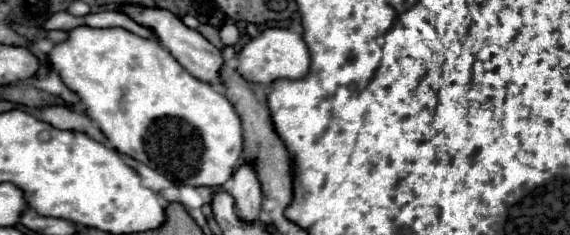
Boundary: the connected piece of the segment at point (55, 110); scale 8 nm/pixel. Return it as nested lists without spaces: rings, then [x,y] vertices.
[[[52,105],[52,107],[44,107],[40,109],[40,119],[54,125],[56,129],[70,129],[70,131],[82,131],[86,135],[90,135],[92,139],[106,143],[106,137],[102,135],[102,131],[94,125],[94,121],[88,115],[76,113],[68,107],[62,105]]]

